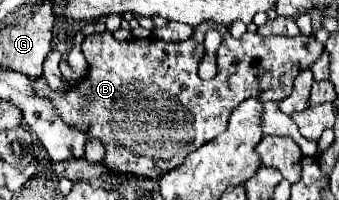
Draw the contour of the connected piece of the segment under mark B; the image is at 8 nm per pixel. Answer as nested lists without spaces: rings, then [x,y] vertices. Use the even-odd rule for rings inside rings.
[[[203,21],[195,27],[191,39],[181,43],[165,43],[161,39],[129,39],[117,41],[111,31],[89,35],[83,41],[83,53],[87,57],[89,69],[79,85],[71,87],[65,93],[55,93],[47,87],[45,77],[35,79],[35,87],[39,93],[47,93],[59,115],[69,123],[75,125],[87,137],[101,139],[107,153],[105,163],[119,171],[129,171],[139,177],[157,179],[161,173],[179,167],[183,159],[211,141],[213,137],[221,135],[227,129],[227,121],[231,111],[249,97],[259,97],[259,101],[283,101],[289,97],[293,89],[293,79],[323,53],[323,45],[315,41],[313,35],[299,35],[299,37],[259,37],[257,33],[245,33],[241,39],[231,37],[227,25],[219,25],[213,21]],[[209,29],[217,29],[223,37],[221,47],[217,51],[217,75],[211,81],[203,81],[197,75],[197,65],[205,55],[205,33]]]

